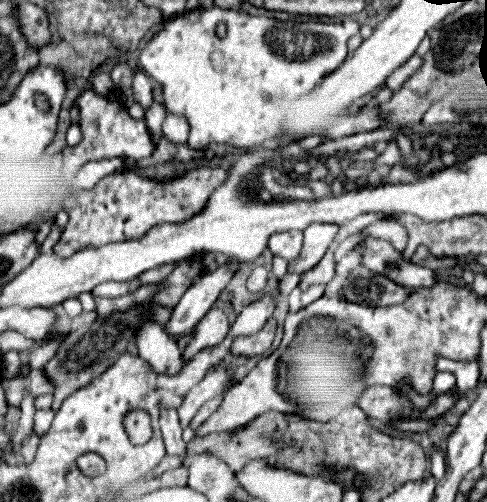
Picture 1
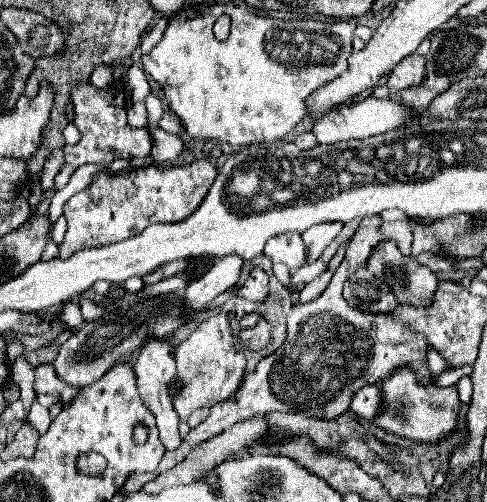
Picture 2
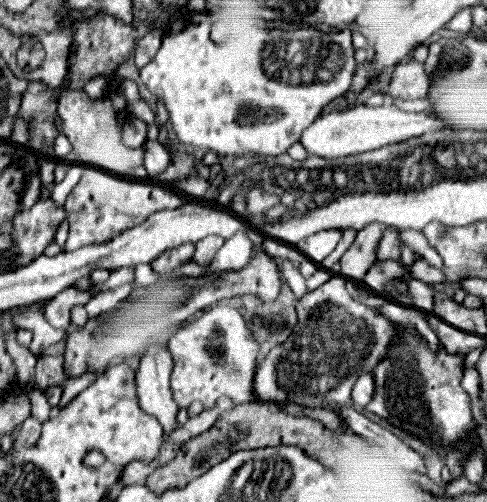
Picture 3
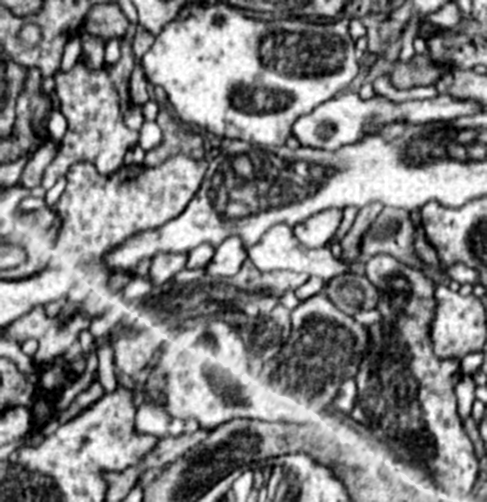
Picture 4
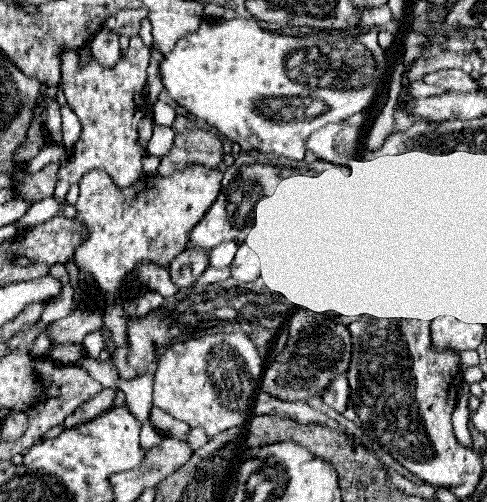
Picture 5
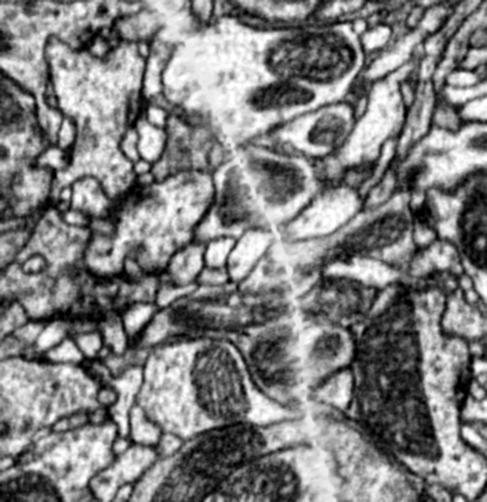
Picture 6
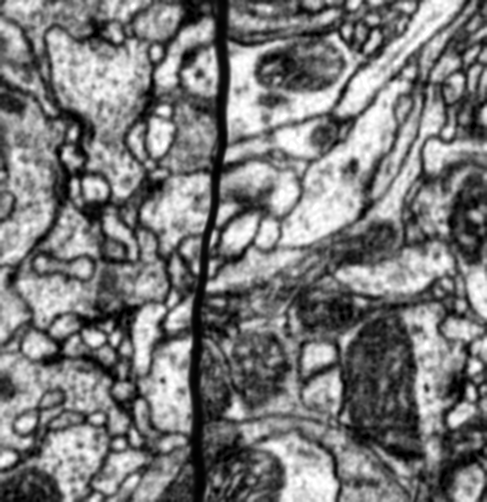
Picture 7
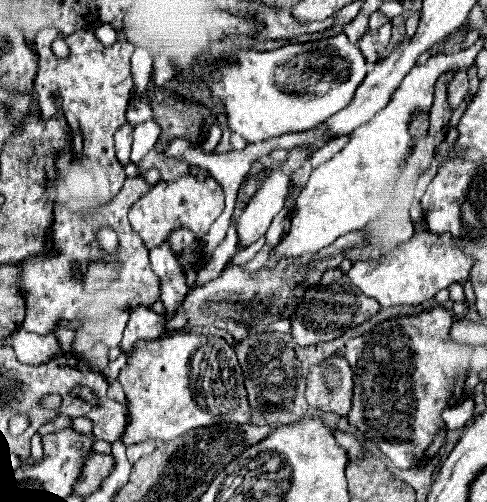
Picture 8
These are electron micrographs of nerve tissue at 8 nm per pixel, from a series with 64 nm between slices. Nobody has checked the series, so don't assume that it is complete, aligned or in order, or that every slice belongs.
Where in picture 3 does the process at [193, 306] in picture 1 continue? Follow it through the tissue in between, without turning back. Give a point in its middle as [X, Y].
[234, 255]

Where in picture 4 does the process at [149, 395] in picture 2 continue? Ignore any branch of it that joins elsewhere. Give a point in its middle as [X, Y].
[152, 420]

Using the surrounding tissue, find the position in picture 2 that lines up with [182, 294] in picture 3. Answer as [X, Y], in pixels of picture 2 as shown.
[177, 306]

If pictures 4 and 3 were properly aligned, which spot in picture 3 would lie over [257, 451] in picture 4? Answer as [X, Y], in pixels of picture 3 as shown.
[254, 438]

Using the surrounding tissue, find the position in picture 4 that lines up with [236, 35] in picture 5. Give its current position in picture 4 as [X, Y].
[217, 27]

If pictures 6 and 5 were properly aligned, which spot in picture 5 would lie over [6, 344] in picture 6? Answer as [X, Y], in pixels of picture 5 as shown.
[13, 341]

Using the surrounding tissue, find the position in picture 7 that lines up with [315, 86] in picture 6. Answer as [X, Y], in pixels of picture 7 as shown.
[307, 92]

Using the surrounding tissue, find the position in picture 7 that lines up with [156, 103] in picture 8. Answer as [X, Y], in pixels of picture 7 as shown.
[171, 103]

